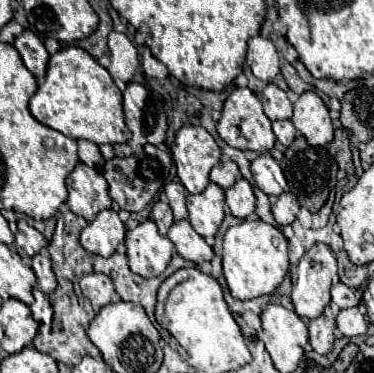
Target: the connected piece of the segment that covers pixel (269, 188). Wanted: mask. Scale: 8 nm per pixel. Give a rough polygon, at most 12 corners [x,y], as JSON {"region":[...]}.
{"region":[[269,153],[251,163],[257,187],[269,197],[285,193],[281,167]]}

